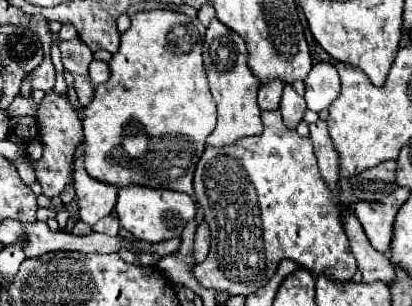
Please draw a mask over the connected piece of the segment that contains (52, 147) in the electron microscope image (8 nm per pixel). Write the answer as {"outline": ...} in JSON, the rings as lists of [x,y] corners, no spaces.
{"outline":[[[48,91],[46,97],[42,99],[36,121],[40,123],[42,139],[44,139],[44,157],[36,161],[36,179],[42,185],[42,193],[52,199],[52,197],[58,197],[60,191],[64,191],[66,185],[72,181],[70,165],[72,165],[72,155],[78,143],[82,141],[82,125],[68,95],[60,95],[54,91]]]}

